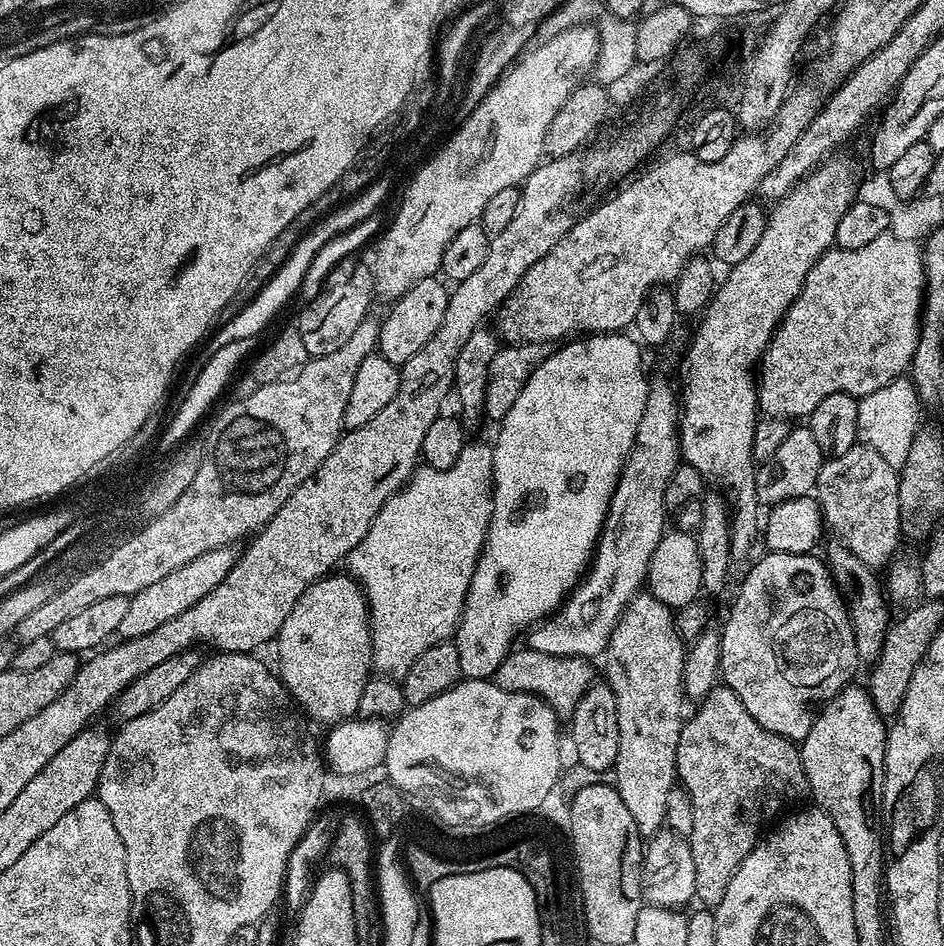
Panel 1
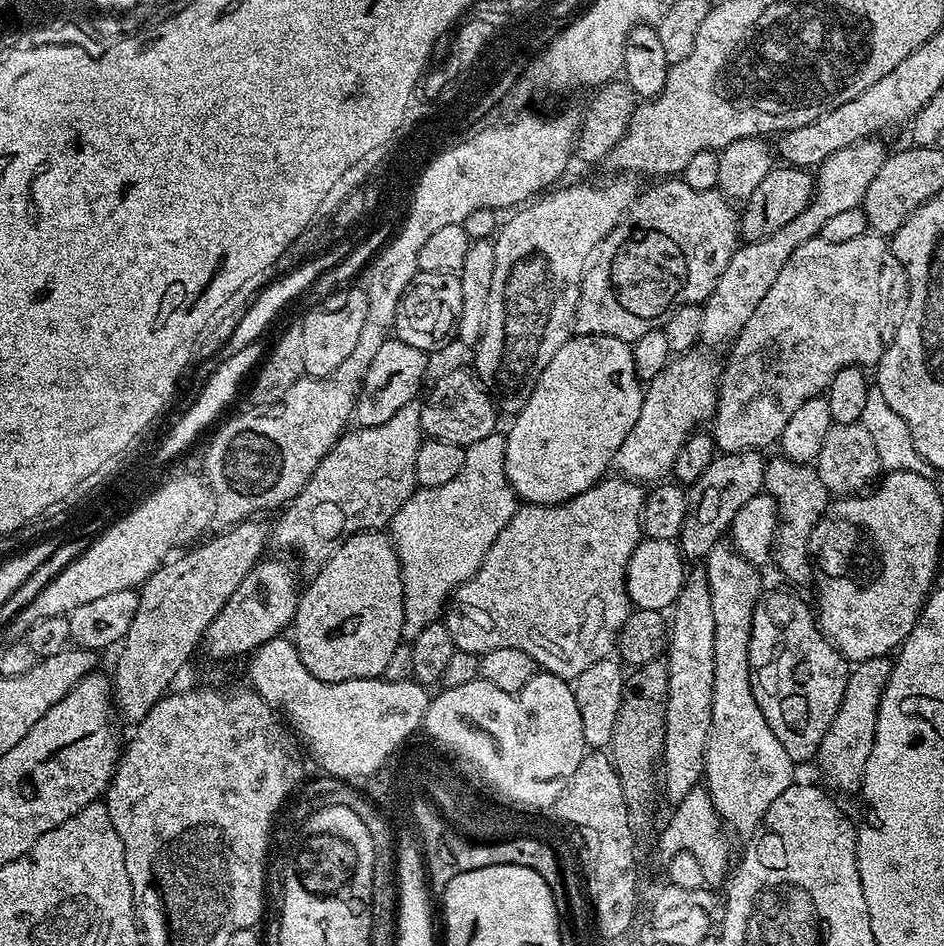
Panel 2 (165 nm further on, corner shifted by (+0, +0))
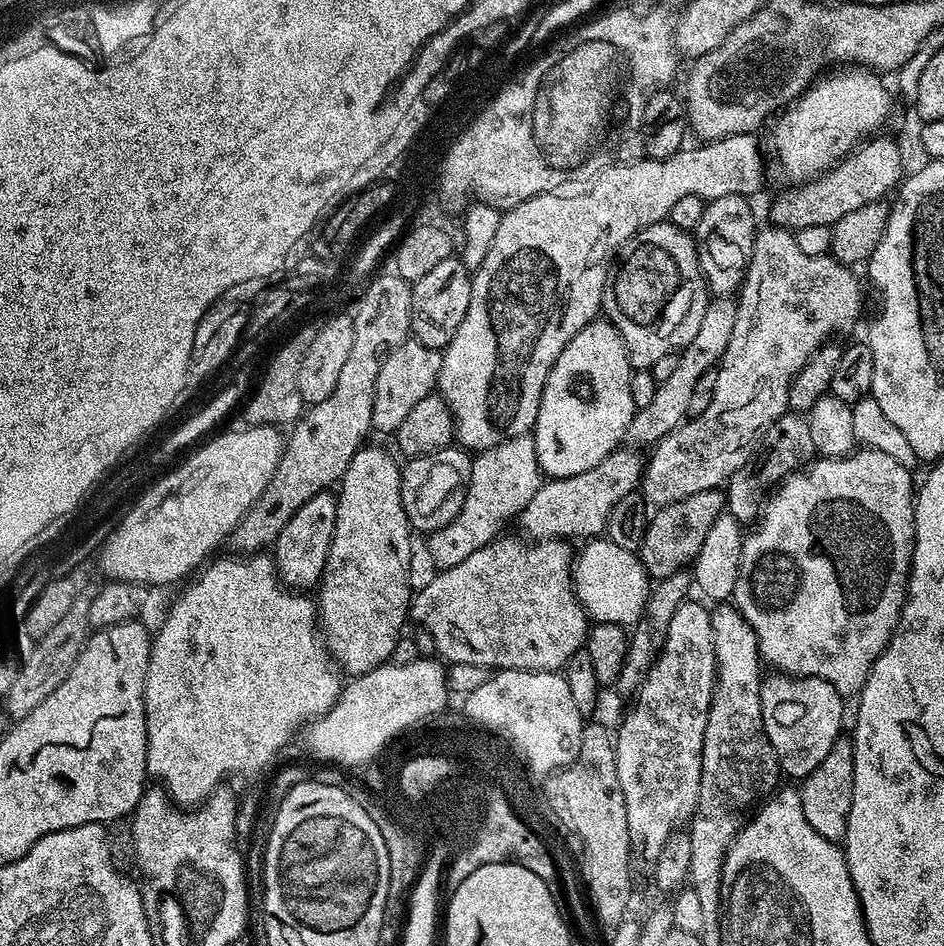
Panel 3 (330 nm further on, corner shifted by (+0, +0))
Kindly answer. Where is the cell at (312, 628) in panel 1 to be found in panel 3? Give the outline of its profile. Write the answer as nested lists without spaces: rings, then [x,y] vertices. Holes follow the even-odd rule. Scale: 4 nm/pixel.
[[[373,442],[365,443],[364,447],[360,448],[354,454],[354,458],[350,458],[350,466],[346,466],[346,474],[338,482],[338,495],[336,496],[337,504],[337,520],[336,529],[333,532],[332,545],[329,548],[328,560],[325,562],[323,576],[318,583],[318,627],[322,633],[322,639],[328,649],[329,656],[333,661],[349,677],[355,678],[364,675],[365,672],[374,670],[380,667],[381,664],[387,664],[392,659],[392,651],[394,646],[402,638],[400,627],[404,624],[404,619],[407,621],[410,616],[410,605],[414,595],[414,588],[411,588],[408,583],[412,580],[412,536],[414,537],[414,529],[408,523],[408,515],[402,506],[402,494],[400,493],[400,474],[402,471],[401,465],[396,465],[396,460],[384,448],[379,448]]]

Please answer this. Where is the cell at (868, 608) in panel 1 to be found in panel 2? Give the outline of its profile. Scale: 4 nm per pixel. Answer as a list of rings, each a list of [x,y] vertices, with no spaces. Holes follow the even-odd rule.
[[[783,458],[769,459],[764,474],[763,491],[773,496],[779,520],[771,547],[771,563],[780,567],[788,580],[800,580],[810,572],[808,539],[823,518],[830,503],[830,493],[822,484],[812,464],[799,464]]]

